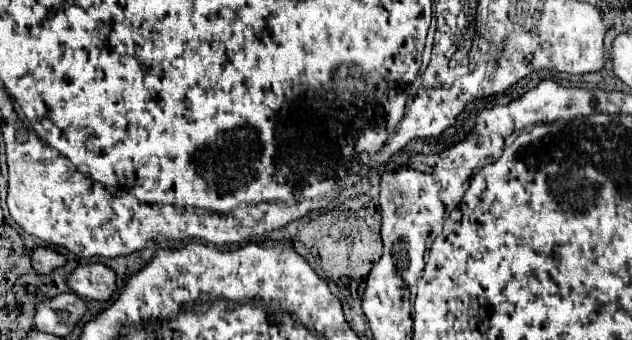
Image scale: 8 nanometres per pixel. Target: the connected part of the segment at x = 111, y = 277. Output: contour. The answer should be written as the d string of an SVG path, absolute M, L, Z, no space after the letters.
M101 263L83 265L67 277L67 285L79 297L107 301L115 291L115 273Z

